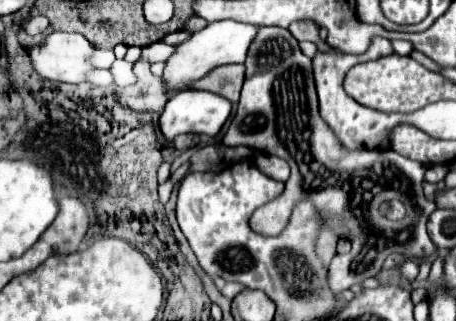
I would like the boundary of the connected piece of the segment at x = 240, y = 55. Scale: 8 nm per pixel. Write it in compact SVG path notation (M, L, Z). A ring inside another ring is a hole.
M221 20L221 22L209 24L201 32L191 34L185 42L181 42L181 44L175 46L175 52L165 62L163 80L167 82L167 86L173 92L189 90L191 82L203 78L213 68L223 66L223 64L237 64L237 62L241 64L241 62L245 62L249 44L251 44L253 36L257 34L257 30L259 30L259 26L233 22L233 20Z

